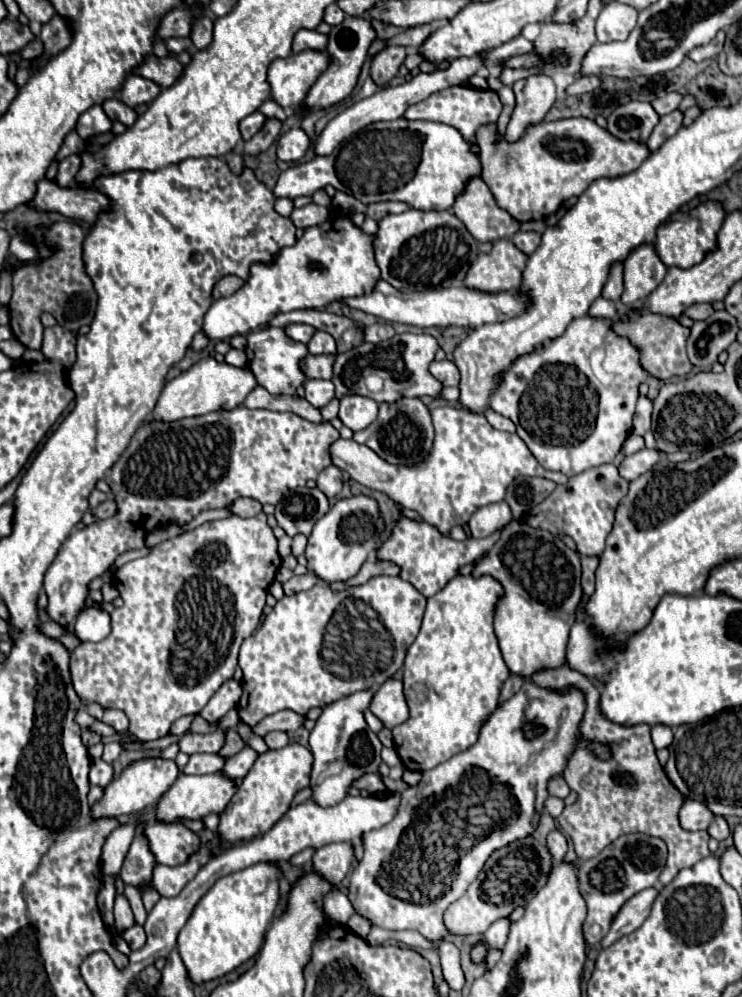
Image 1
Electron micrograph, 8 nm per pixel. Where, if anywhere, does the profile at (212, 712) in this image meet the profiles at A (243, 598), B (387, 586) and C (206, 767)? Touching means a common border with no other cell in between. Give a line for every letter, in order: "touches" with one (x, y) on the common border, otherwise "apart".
A: touches (214, 694)
B: touches (241, 693)
C: apart

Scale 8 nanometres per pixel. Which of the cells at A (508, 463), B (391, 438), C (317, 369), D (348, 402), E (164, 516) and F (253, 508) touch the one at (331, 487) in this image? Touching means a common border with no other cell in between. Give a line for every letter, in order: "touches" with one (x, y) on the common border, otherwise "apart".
A: touches (338, 467)
B: apart
C: apart
D: apart
E: touches (322, 470)
F: apart

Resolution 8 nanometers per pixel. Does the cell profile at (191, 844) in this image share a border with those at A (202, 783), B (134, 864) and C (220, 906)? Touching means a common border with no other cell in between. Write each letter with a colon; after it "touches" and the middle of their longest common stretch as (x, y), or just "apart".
A: touches (165, 821)
B: touches (147, 843)
C: apart

